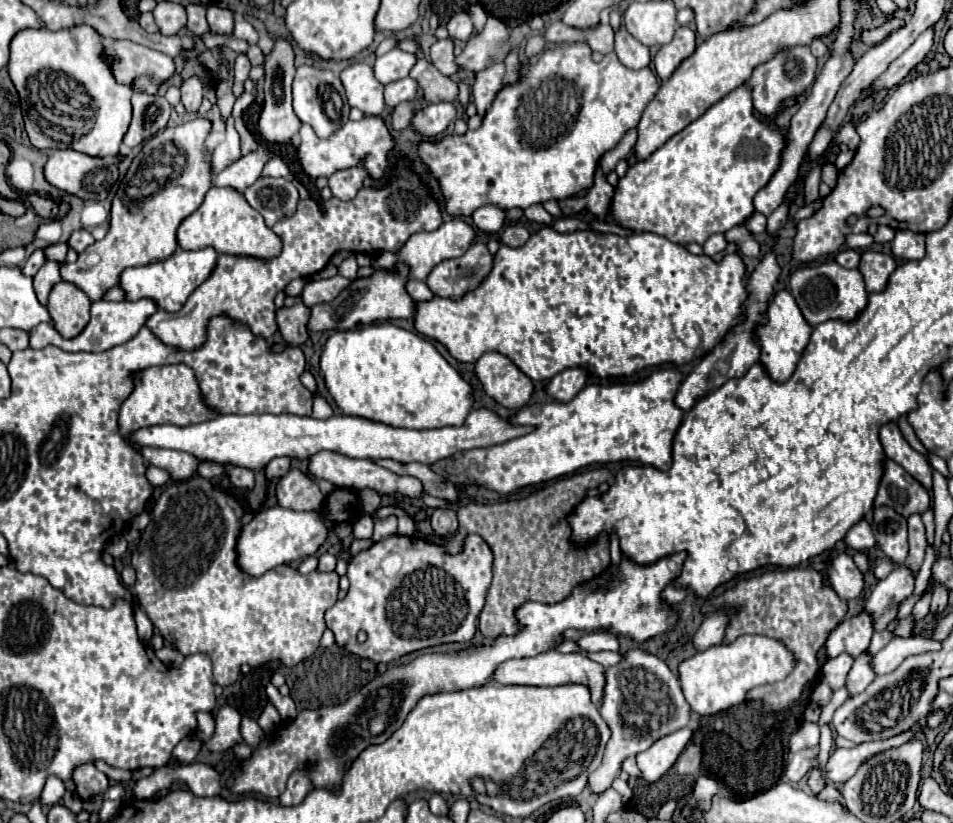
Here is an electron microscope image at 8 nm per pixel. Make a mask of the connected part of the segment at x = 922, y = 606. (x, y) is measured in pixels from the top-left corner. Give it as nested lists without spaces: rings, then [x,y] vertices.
[[[932,578],[928,580],[928,590],[926,590],[926,594],[916,602],[916,606],[914,606],[914,610],[912,610],[912,612],[914,612],[914,614],[912,614],[912,616],[914,616],[914,626],[918,624],[918,620],[926,618],[928,612],[930,612],[930,598],[932,598],[932,596],[930,596],[930,588],[932,588]]]

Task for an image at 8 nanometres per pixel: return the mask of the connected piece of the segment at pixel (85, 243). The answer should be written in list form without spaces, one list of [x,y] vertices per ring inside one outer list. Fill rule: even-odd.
[[[76,230],[72,236],[70,236],[70,240],[68,240],[68,246],[72,246],[76,252],[84,252],[90,244],[94,242],[94,238],[92,238],[92,234],[88,232],[88,230]]]

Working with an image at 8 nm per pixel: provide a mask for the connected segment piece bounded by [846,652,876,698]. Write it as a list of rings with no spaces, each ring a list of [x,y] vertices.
[[[864,652],[854,660],[854,666],[850,668],[846,676],[846,688],[848,688],[848,698],[860,694],[872,680],[874,680],[874,670],[870,668],[870,656]]]

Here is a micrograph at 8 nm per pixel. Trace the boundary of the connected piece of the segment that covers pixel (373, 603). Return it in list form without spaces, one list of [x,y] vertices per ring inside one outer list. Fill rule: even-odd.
[[[396,534],[356,554],[352,564],[348,566],[348,578],[350,590],[344,600],[338,600],[326,612],[326,626],[334,632],[336,644],[346,652],[356,654],[360,658],[368,658],[372,662],[388,664],[416,650],[424,650],[446,642],[472,640],[476,632],[476,618],[484,606],[484,598],[492,582],[492,552],[488,544],[476,534],[466,538],[466,548],[458,556],[450,556],[442,546],[424,542],[420,538]],[[450,578],[454,578],[458,586],[450,586]],[[360,630],[368,634],[368,640],[364,644],[358,644],[356,640],[356,634]]]

